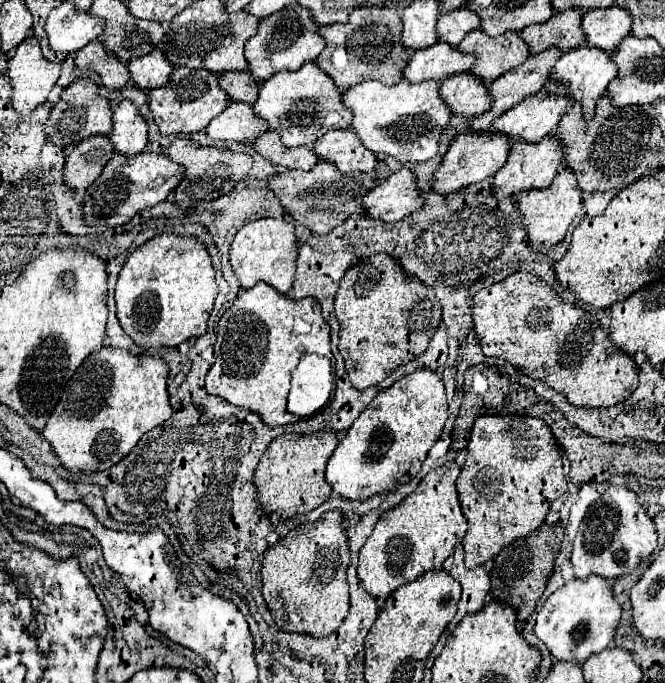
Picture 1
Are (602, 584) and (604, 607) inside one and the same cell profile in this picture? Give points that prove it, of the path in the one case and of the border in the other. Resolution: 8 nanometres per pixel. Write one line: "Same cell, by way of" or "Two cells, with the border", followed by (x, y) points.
Same cell, by way of (598, 596)

